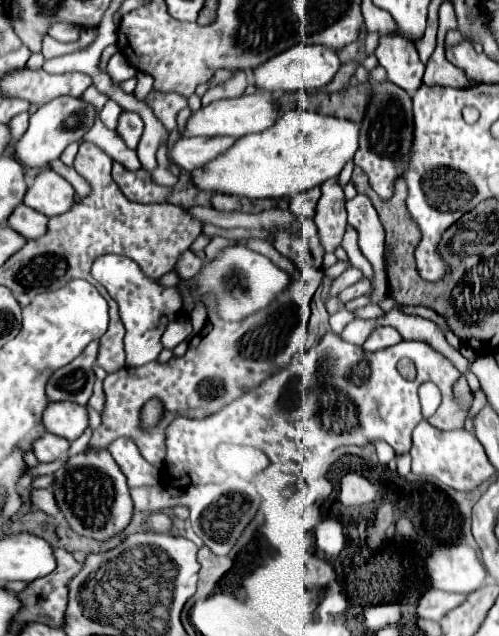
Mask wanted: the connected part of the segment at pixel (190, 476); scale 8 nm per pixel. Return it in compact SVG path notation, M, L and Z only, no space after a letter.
M327 332L313 348L309 348L301 358L293 360L289 366L281 368L277 374L267 378L261 386L249 390L217 414L203 420L177 418L167 428L167 460L165 460L165 476L167 486L183 488L189 484L217 484L217 472L209 476L209 466L215 466L215 450L223 442L231 444L247 444L261 448L269 460L271 468L281 468L283 472L293 472L303 476L311 472L315 464L323 462L333 450L341 446L367 446L375 440L387 442L395 454L409 454L412 446L412 432L423 420L421 404L417 396L417 388L423 382L433 382L439 386L443 394L443 402L437 412L429 418L429 422L439 430L463 428L465 412L455 406L451 396L451 384L459 378L459 370L437 350L433 350L425 342L403 340L391 348L379 352L365 352L361 346L345 342L339 334Z

